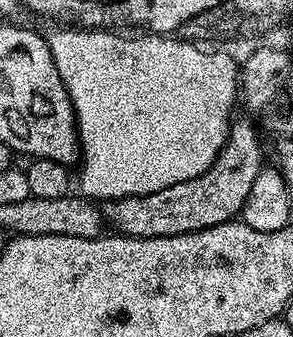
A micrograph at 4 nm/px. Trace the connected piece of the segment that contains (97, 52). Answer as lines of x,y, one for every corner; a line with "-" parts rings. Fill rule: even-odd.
57,28
53,35
48,35
49,51
55,60
55,68
59,68
59,76
63,80
63,84
67,88
67,92
71,96
71,104
73,111
77,117
77,136
79,139
79,167
81,166
81,190
80,193
90,200
116,200
126,198
127,196
143,196
151,192
159,192
163,188
171,188
171,184
183,184
183,180
191,180
195,176
199,176
203,172
207,172
213,166
213,162
217,159
217,153
225,147
225,142
229,139
229,127
231,125
231,117
229,113
233,110
233,101
239,98
239,62
236,62
229,54
220,54
219,51
213,50
208,54
208,49
202,48
200,45
192,42
181,41
177,36
162,36
152,32
142,33
142,38
120,38
120,33
110,32
105,28

